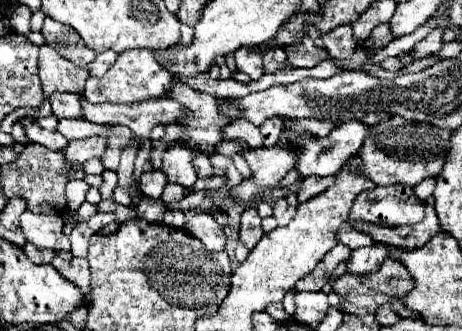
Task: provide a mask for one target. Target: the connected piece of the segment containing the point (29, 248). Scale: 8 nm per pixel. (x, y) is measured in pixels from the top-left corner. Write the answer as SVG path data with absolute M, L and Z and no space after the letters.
M26 242L26 246L24 246L22 250L26 252L26 256L28 256L34 264L46 264L46 262L50 262L50 258L54 256L54 250L40 250L40 248L36 248L36 246L30 244L30 242Z

